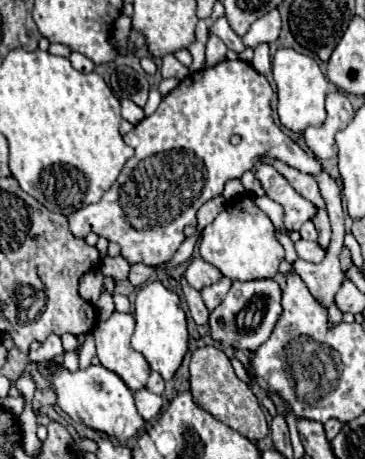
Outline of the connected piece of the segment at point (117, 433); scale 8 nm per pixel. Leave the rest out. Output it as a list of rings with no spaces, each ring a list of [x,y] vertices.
[[[50,363],[46,375],[50,377],[56,389],[58,405],[64,413],[70,415],[72,421],[84,423],[86,427],[98,433],[106,433],[108,437],[114,437],[120,443],[132,439],[144,427],[144,419],[136,411],[132,391],[124,385],[124,381],[120,381],[120,377],[116,377],[116,373],[104,369],[102,365],[90,365],[84,371],[70,373],[60,363]]]

